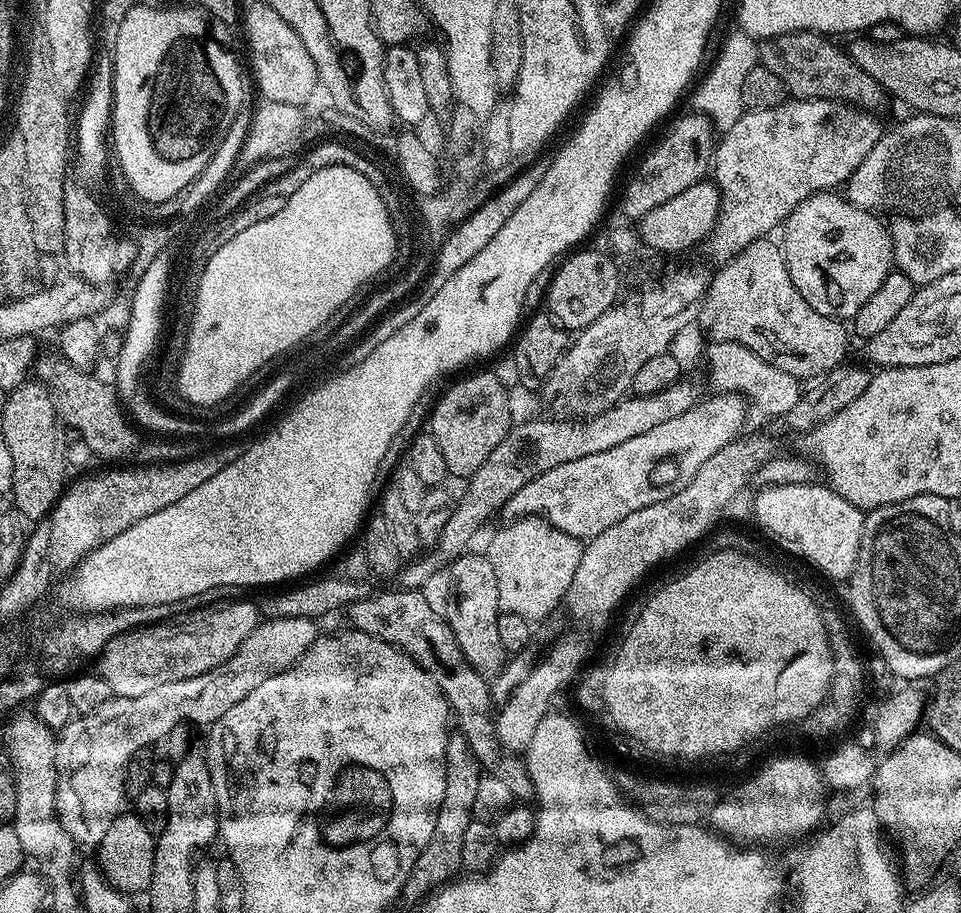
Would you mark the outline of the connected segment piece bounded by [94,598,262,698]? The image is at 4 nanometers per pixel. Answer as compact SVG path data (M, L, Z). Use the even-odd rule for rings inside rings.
M237 598L231 602L225 602L219 606L202 608L193 611L189 620L181 624L173 622L161 622L138 628L131 628L129 632L118 634L105 648L101 650L98 659L95 661L95 671L105 680L110 682L113 696L125 696L126 698L138 698L138 694L150 694L150 690L157 686L166 686L166 682L178 682L182 678L194 678L194 674L206 674L214 666L222 666L246 642L249 634L256 629L262 616L248 600Z

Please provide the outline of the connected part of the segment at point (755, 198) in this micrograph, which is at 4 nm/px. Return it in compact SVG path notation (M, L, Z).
M789 98L783 104L773 108L753 108L741 112L738 122L734 122L734 126L728 128L719 139L714 153L714 183L720 190L720 213L718 214L718 222L706 241L706 249L708 248L709 254L716 259L716 262L731 260L743 248L750 246L750 242L771 237L773 235L772 231L775 228L777 231L787 220L788 215L802 202L806 202L806 198L810 198L819 192L836 190L841 186L847 185L848 179L856 173L858 166L866 158L866 154L870 154L870 150L874 150L874 146L880 141L881 136L886 131L885 125L880 125L880 120L876 116L879 115L851 104L846 104L842 100L802 100L799 98Z

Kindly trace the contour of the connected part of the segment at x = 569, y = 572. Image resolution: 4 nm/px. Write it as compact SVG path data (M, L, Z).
M521 516L492 536L486 555L498 578L498 598L503 611L522 614L530 622L548 616L567 597L578 570L581 541L555 528L540 516Z

